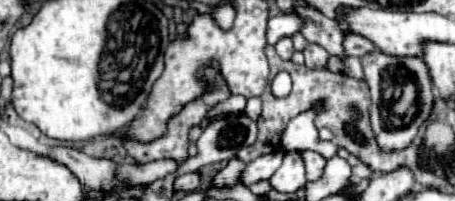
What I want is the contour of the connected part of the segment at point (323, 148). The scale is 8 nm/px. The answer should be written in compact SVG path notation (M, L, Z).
M306 112L306 114L300 114L300 116L292 118L288 122L286 130L282 132L280 144L282 144L284 150L312 150L312 152L318 152L326 160L336 154L336 144L334 142L326 142L326 140L318 138L318 128L314 126L314 112Z

